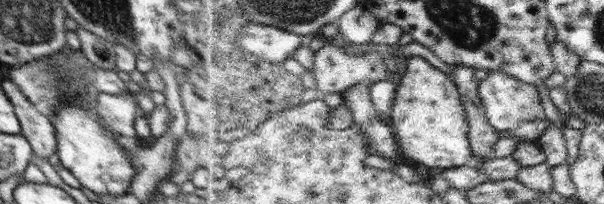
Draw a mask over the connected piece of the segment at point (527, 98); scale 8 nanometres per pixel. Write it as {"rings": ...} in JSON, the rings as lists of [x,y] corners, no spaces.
{"rings":[[[489,71],[489,76],[479,86],[479,92],[488,113],[489,123],[503,138],[514,137],[521,143],[540,141],[551,126],[543,100],[536,84],[529,84],[509,72]]]}

